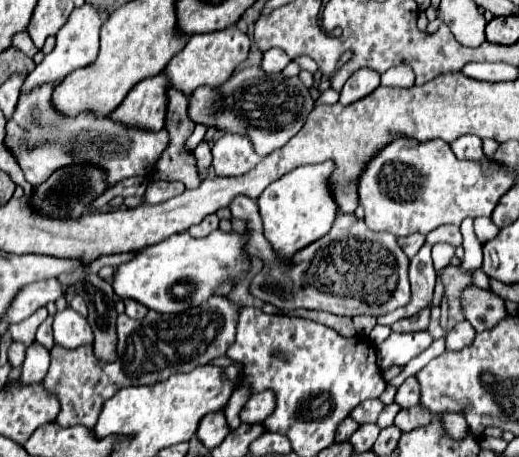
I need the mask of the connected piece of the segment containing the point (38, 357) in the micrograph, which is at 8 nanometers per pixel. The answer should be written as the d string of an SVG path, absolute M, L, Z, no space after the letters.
M33 341L33 345L29 345L27 351L25 351L25 359L21 363L21 375L19 375L17 383L19 385L33 383L31 375L35 375L35 383L39 383L45 377L47 367L49 367L49 351L47 351L47 347Z

